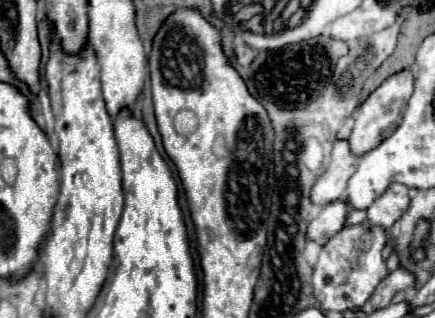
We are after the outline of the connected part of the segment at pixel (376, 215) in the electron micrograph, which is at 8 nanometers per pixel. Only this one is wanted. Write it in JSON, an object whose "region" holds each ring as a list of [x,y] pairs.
{"region":[[[392,184],[380,198],[372,202],[368,208],[366,224],[380,224],[384,228],[392,228],[396,220],[408,210],[410,204],[410,188],[404,184]]]}

